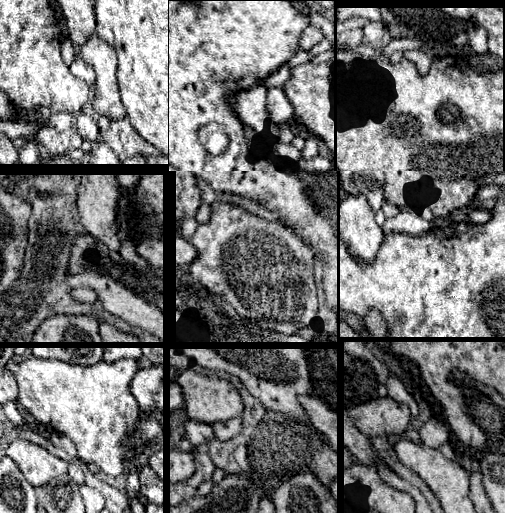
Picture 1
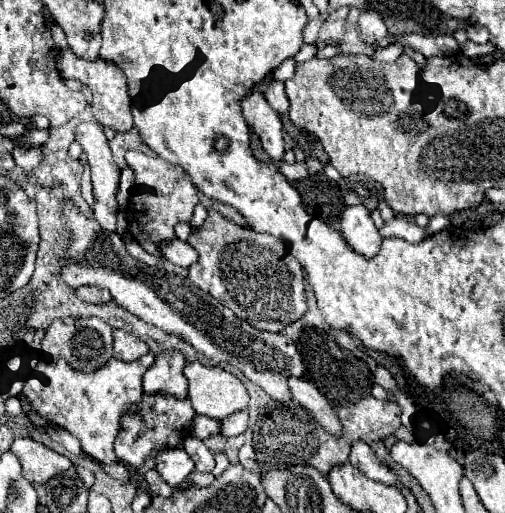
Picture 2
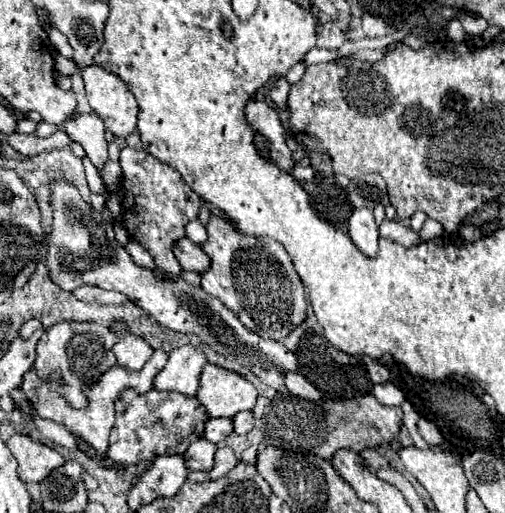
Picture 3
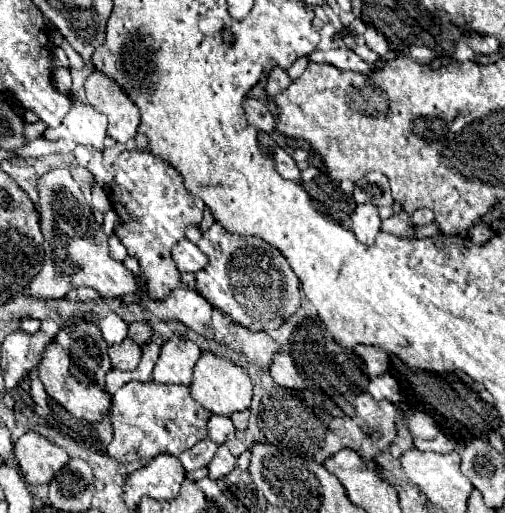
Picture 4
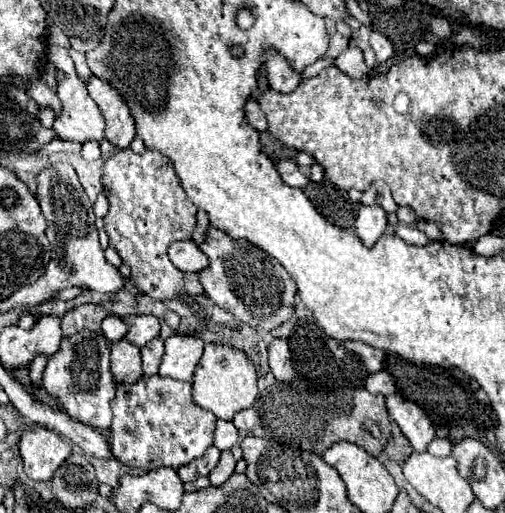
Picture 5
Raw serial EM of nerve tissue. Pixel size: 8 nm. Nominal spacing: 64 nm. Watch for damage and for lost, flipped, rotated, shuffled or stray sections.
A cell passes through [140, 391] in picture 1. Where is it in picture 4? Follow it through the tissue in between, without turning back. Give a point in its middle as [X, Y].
[178, 356]

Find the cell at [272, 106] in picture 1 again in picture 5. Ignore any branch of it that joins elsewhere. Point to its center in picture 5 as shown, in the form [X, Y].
[283, 81]

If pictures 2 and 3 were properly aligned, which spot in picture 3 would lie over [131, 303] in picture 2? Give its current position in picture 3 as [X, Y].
[139, 304]

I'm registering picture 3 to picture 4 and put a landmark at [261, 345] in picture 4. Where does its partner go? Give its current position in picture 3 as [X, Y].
[268, 352]

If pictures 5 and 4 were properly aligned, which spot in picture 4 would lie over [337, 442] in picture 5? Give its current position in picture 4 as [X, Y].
[338, 446]

